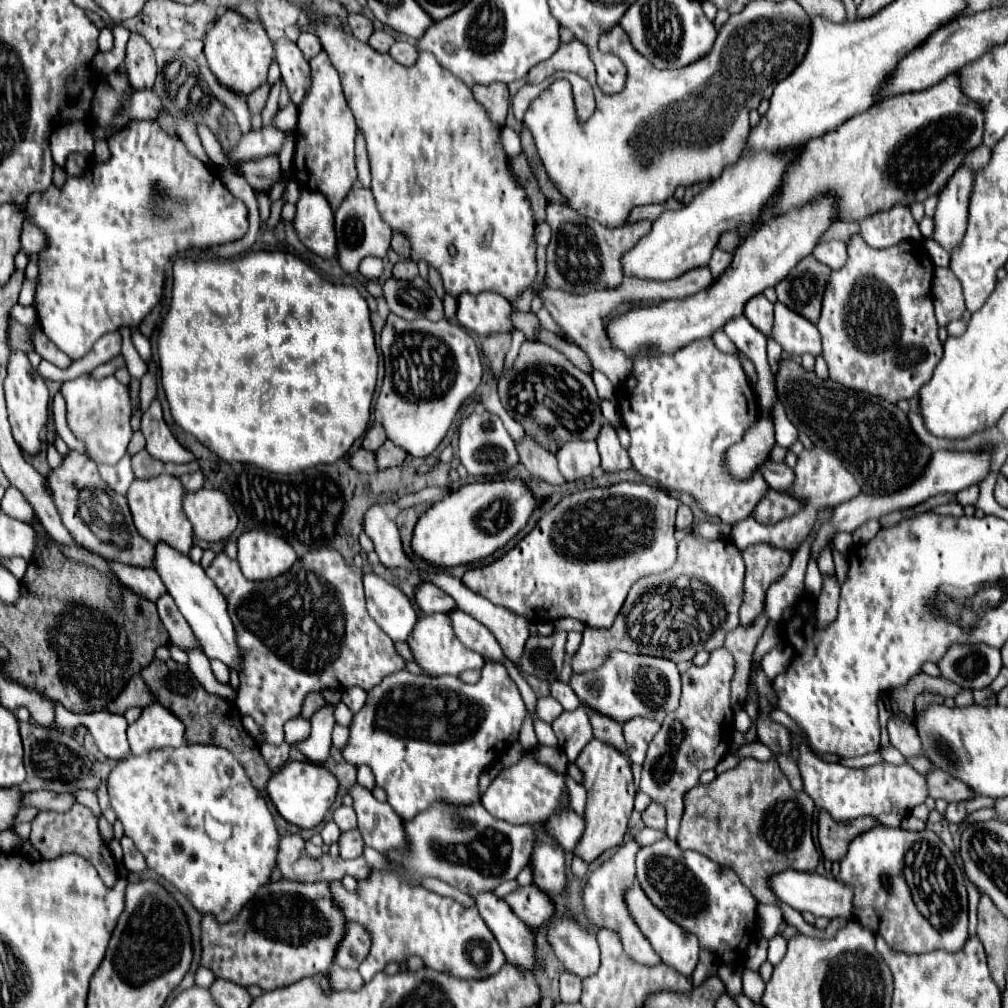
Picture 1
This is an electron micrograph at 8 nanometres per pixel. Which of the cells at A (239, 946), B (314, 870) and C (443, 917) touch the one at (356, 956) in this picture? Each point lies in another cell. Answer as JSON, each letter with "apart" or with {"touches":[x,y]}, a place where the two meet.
{"A":{"touches":[340,941]},"B":"apart","C":{"touches":[371,939]}}

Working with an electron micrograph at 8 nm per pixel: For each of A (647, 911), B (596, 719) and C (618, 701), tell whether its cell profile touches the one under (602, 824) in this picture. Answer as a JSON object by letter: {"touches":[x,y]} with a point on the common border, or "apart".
{"A":"apart","B":{"touches":[609,744]},"C":"apart"}

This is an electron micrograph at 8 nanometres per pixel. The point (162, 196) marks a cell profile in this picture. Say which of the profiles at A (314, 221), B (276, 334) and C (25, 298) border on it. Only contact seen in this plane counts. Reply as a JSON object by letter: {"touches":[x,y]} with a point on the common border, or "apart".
{"A":"apart","B":{"touches":[176,256]},"C":{"touches":[37,288]}}

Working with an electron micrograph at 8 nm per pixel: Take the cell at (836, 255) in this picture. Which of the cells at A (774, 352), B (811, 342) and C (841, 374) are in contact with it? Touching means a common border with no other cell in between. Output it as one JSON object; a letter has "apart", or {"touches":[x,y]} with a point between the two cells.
{"A":"apart","B":"apart","C":{"touches":[845,258]}}

